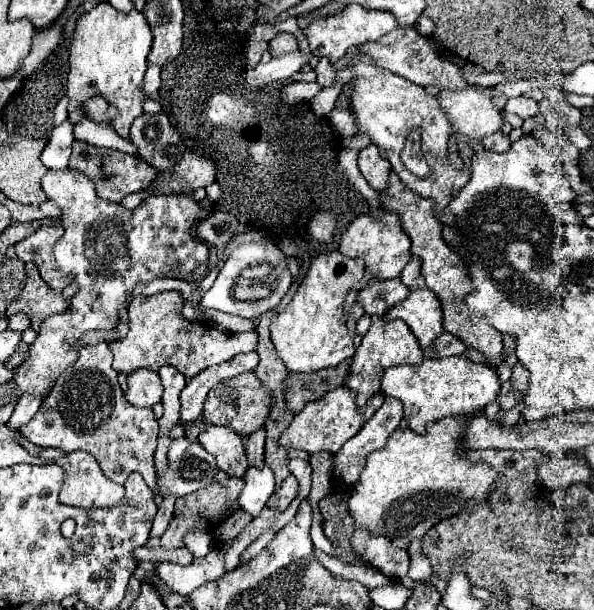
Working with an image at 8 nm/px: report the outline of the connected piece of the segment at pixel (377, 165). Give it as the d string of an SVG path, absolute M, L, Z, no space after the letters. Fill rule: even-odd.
M368 145L360 149L358 167L364 179L370 183L370 187L378 193L388 189L388 177L390 177L390 163L380 157L376 145Z

